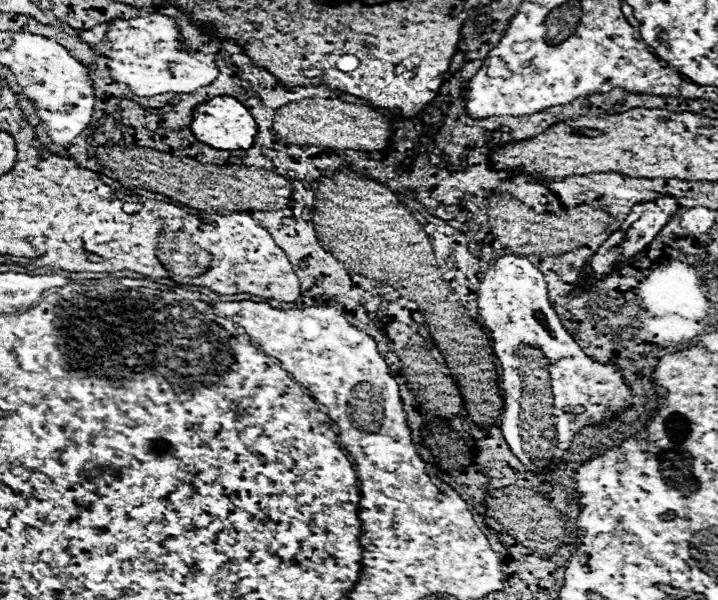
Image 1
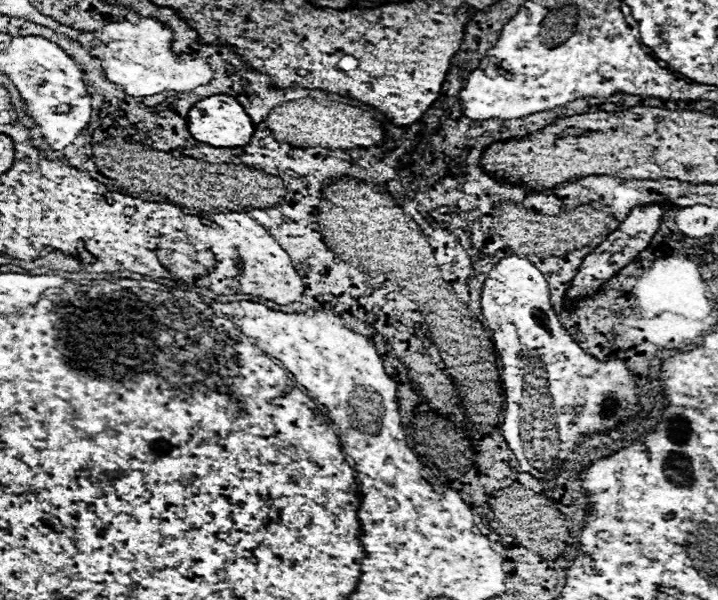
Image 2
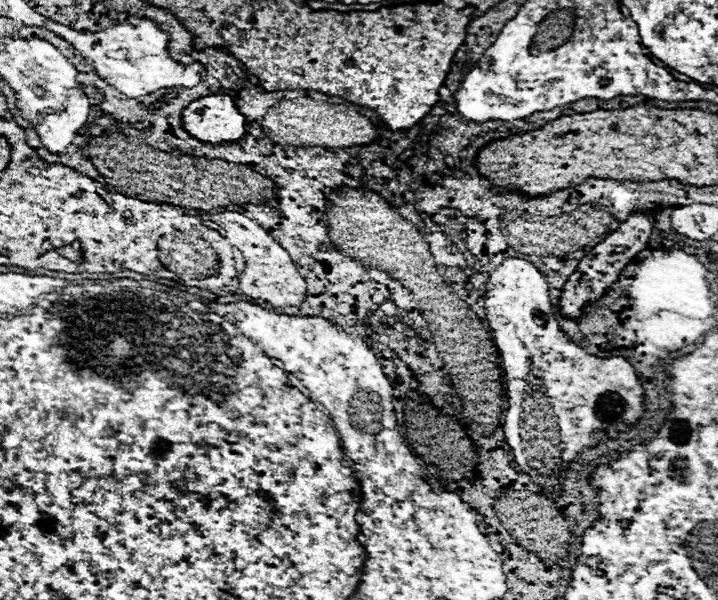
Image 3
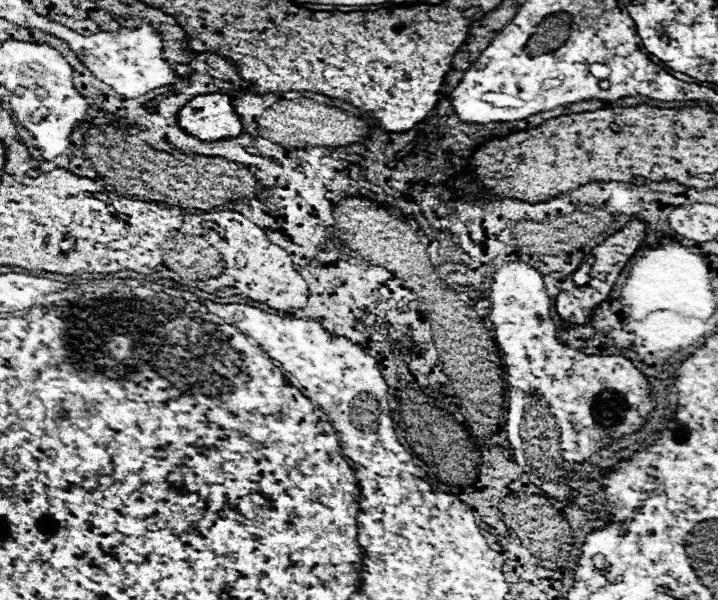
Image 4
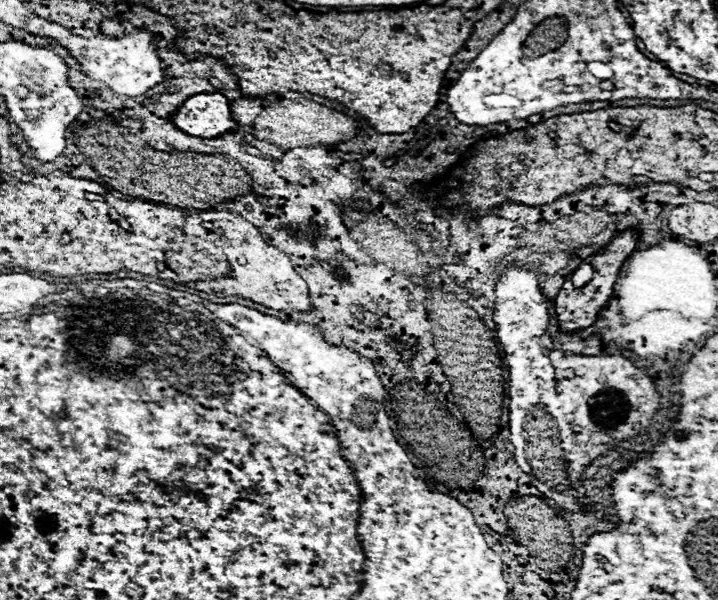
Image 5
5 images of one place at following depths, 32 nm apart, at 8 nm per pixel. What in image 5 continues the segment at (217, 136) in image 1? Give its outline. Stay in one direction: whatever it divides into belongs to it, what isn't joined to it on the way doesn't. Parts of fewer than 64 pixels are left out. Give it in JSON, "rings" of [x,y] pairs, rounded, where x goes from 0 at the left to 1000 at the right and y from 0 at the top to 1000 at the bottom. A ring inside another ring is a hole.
{"rings":[[[306,153],[265,160],[237,200],[251,220],[276,230],[301,230],[329,213],[318,163]]]}

